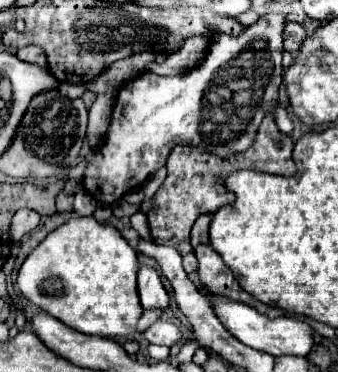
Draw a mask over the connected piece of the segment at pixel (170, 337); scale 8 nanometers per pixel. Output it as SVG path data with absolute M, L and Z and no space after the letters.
M157 320L155 324L151 324L145 332L141 332L143 338L147 338L151 344L163 344L163 346L173 346L183 342L183 334L179 330L177 324L165 322L165 320Z

